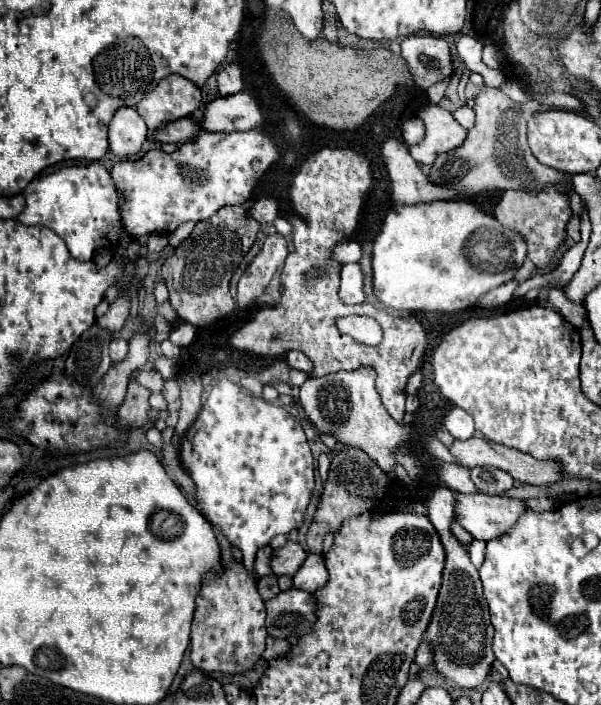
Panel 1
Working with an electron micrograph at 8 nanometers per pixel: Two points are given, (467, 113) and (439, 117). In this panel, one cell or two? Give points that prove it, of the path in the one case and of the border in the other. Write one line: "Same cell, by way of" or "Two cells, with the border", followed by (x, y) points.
Two cells, with the border (453, 113), (454, 119), (456, 119), (456, 121), (458, 121), (458, 123), (460, 123), (460, 125), (462, 125), (462, 127), (465, 127), (467, 130)

